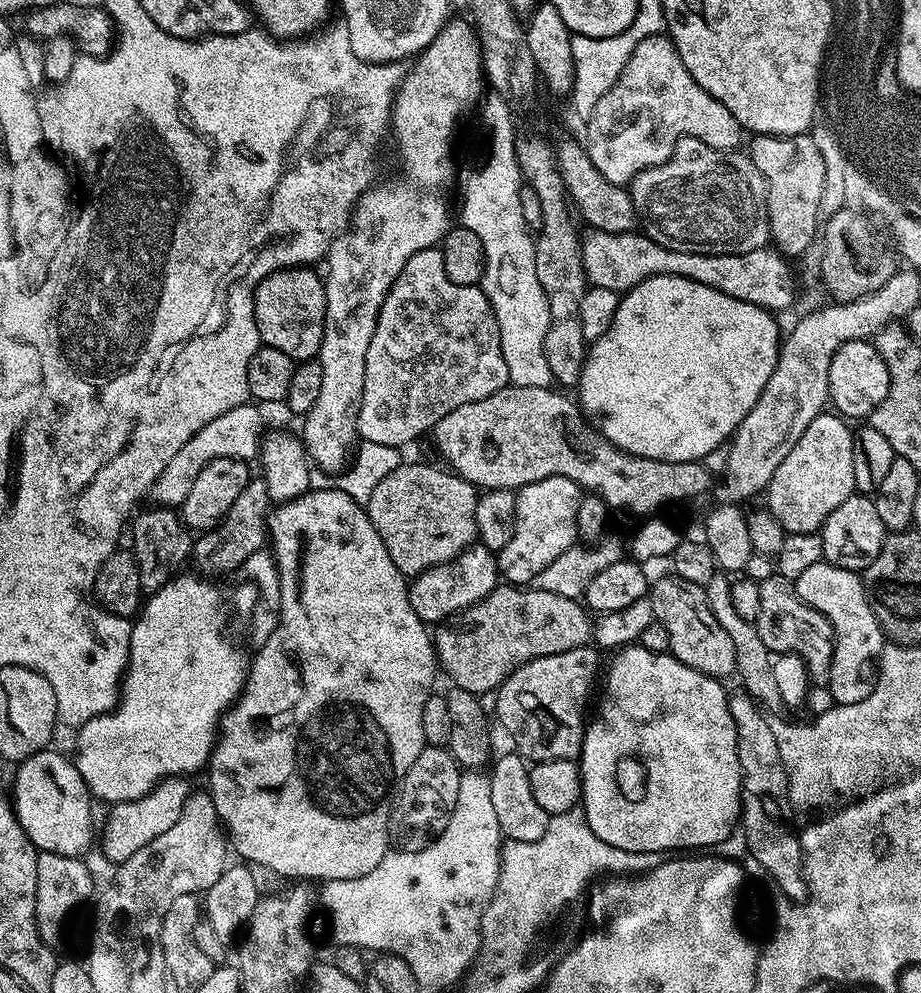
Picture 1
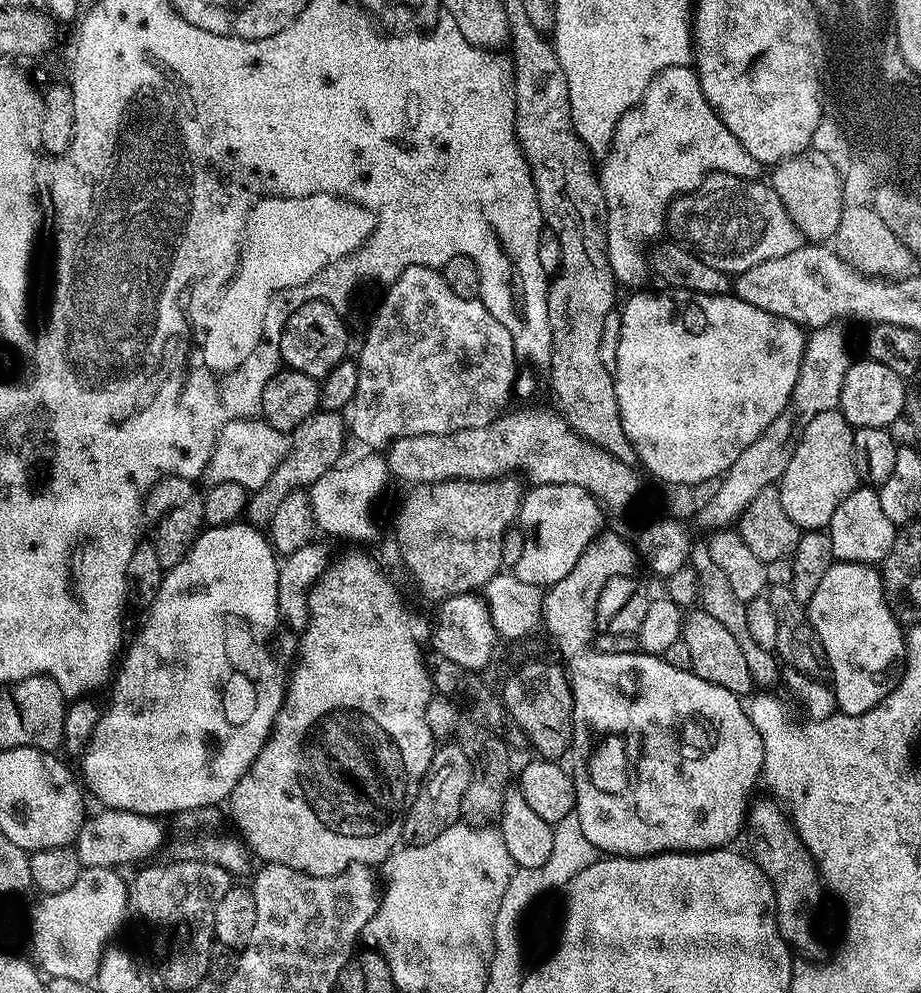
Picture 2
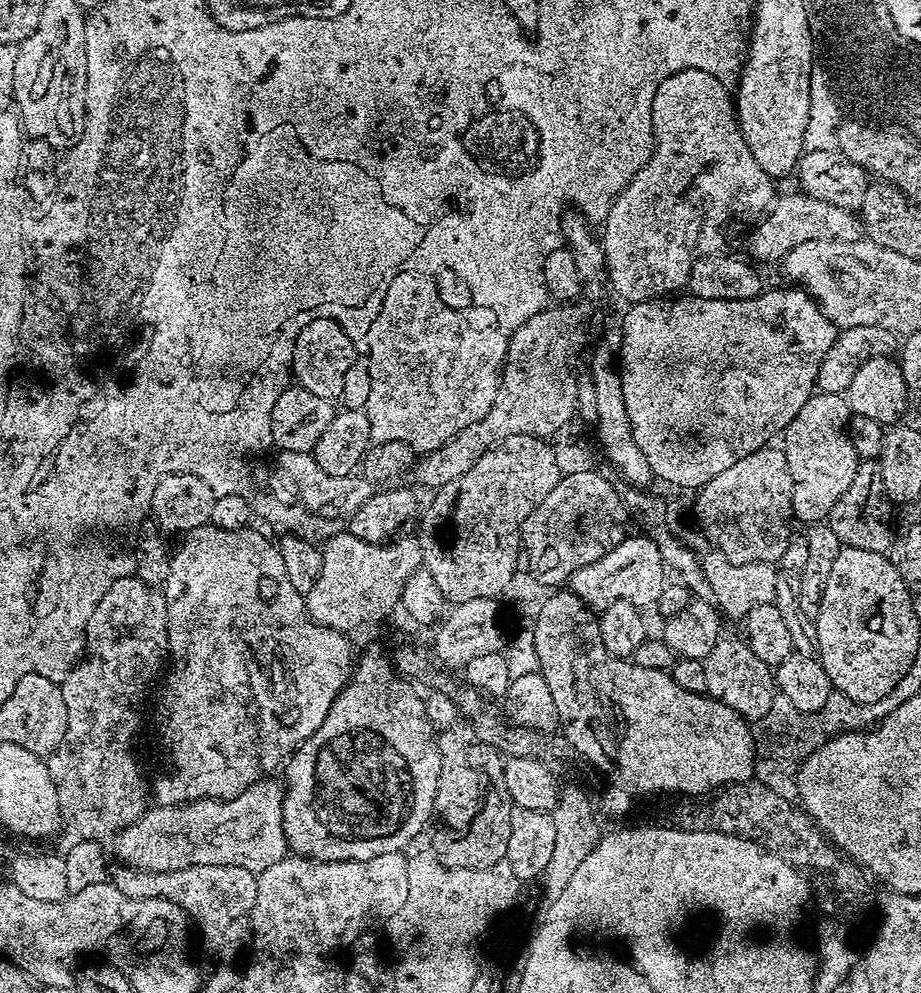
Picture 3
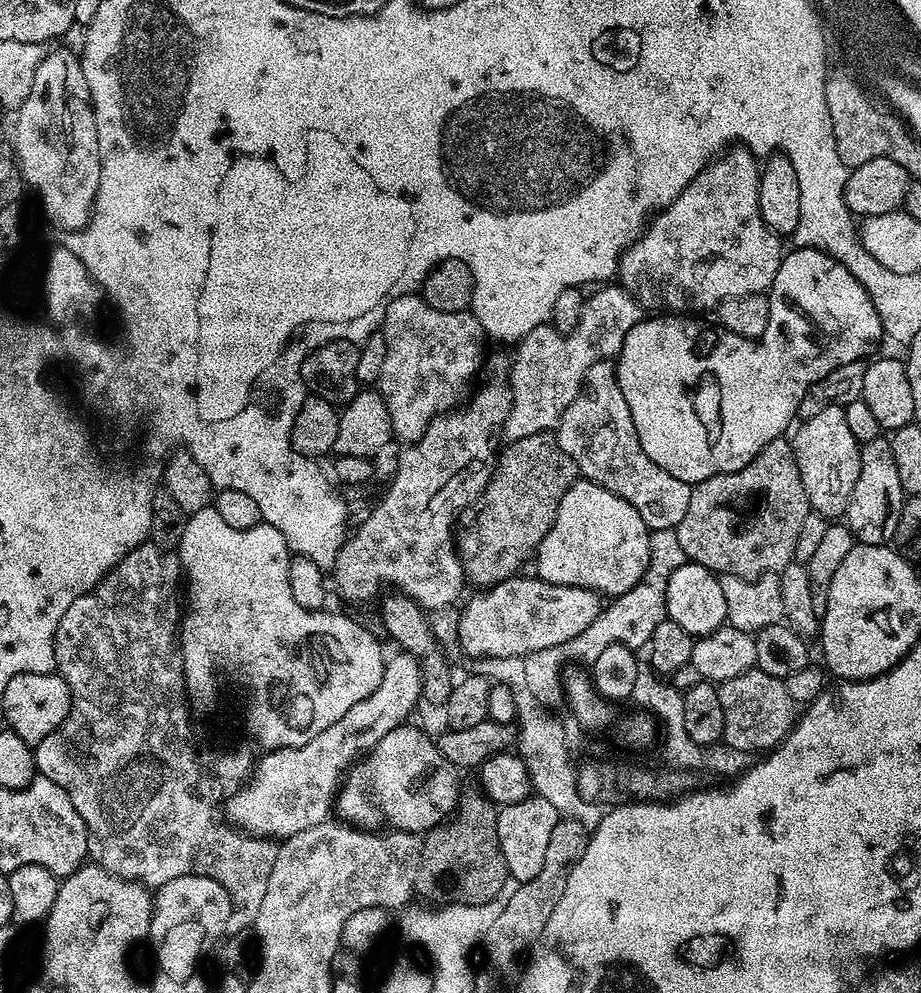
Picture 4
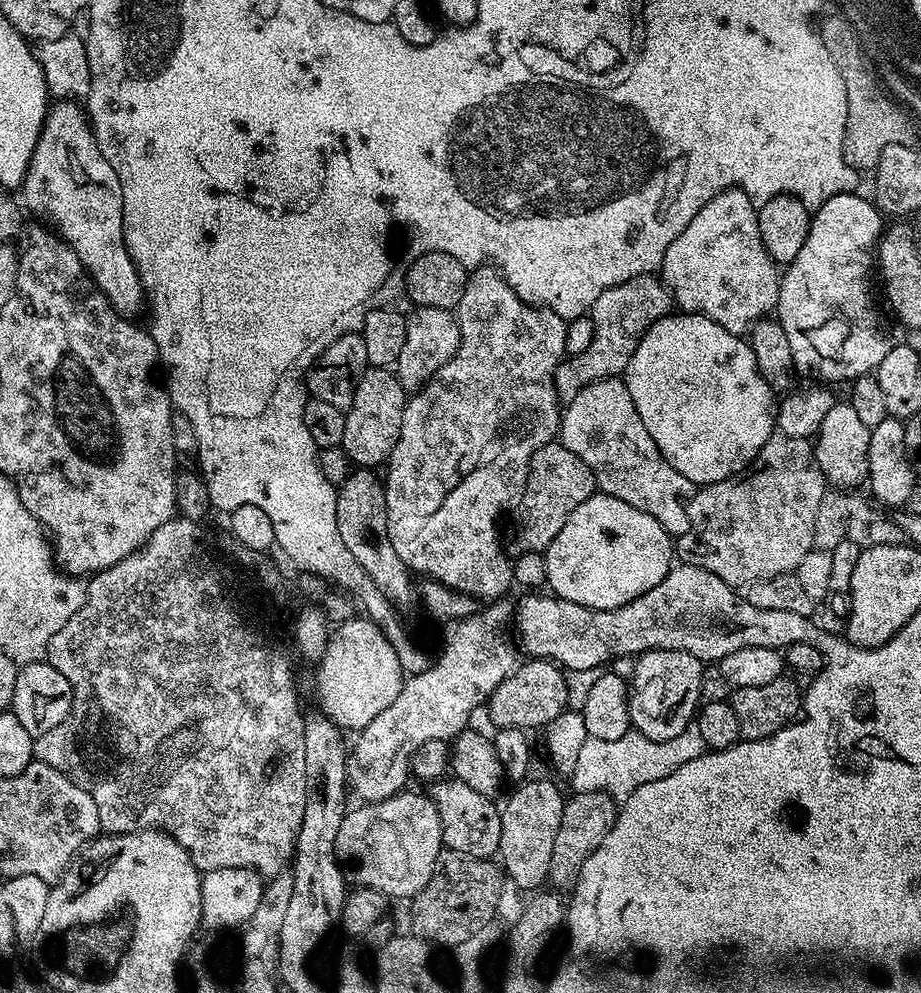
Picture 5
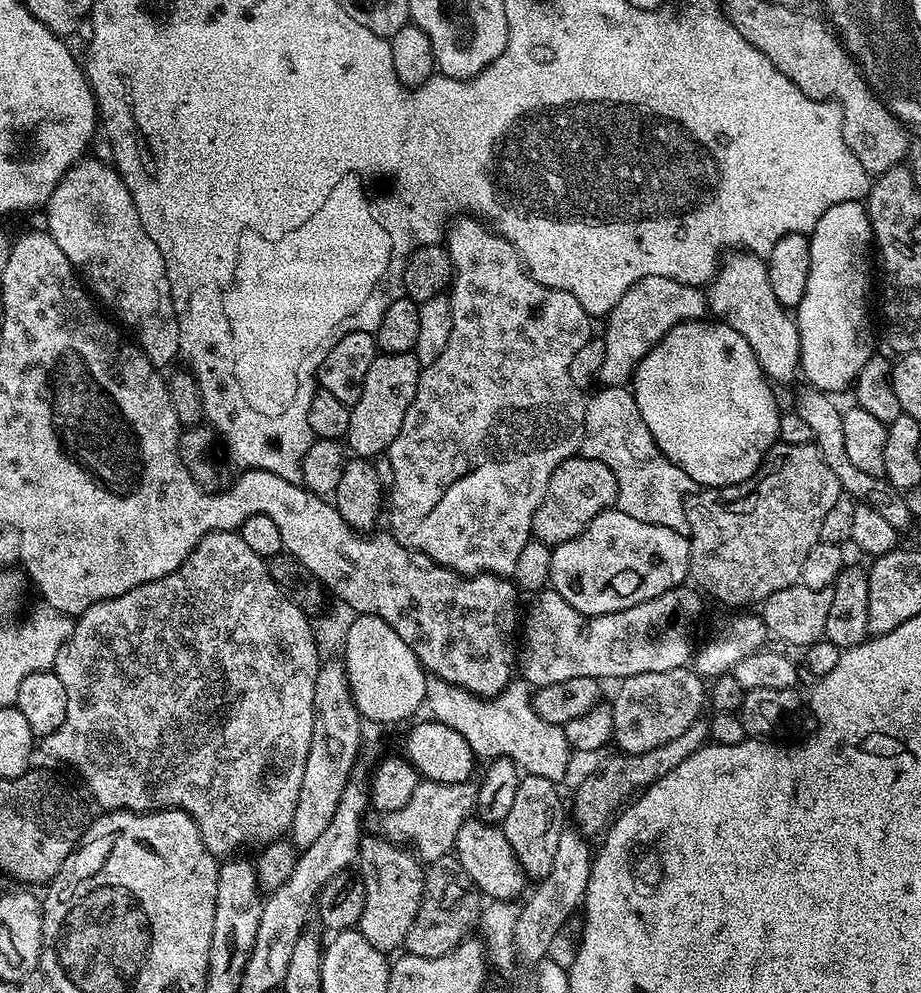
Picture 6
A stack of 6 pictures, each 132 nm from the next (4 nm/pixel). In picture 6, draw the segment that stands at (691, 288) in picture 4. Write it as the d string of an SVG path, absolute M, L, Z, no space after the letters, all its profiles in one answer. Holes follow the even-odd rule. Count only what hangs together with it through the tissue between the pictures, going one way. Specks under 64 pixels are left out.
M738 252L738 255L721 265L720 275L715 277L711 284L706 290L709 311L721 323L727 324L731 331L742 334L743 340L750 343L751 352L758 358L759 366L768 379L773 383L790 381L800 368L800 335L795 319L781 306L770 287L765 261L752 253Z

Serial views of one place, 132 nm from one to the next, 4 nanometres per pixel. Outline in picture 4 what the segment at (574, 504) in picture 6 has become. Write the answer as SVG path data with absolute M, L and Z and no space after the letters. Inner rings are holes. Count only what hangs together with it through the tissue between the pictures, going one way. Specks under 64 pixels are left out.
M551 435L527 436L511 441L507 447L499 455L496 471L484 487L484 493L476 500L471 511L462 513L454 532L454 543L460 553L464 575L471 583L473 580L480 584L476 586L481 589L512 579L527 560L533 559L558 514L558 502L562 502L562 494L566 494L566 490L570 490L570 486L578 479L576 463L561 450Z

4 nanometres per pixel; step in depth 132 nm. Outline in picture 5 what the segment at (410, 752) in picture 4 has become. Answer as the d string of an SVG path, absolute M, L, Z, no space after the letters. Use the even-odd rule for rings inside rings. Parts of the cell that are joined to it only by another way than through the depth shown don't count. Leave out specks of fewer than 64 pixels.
M455 778L437 779L431 788L430 798L436 804L444 835L443 847L464 856L472 856L476 860L495 857L500 851L502 838L502 822L497 801L486 794L478 794L478 790L473 790L471 786L466 786L466 782Z

